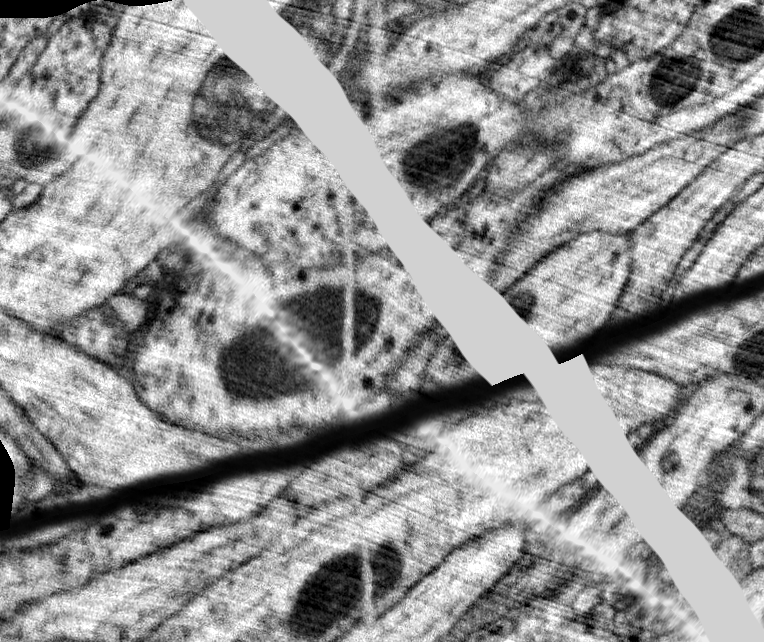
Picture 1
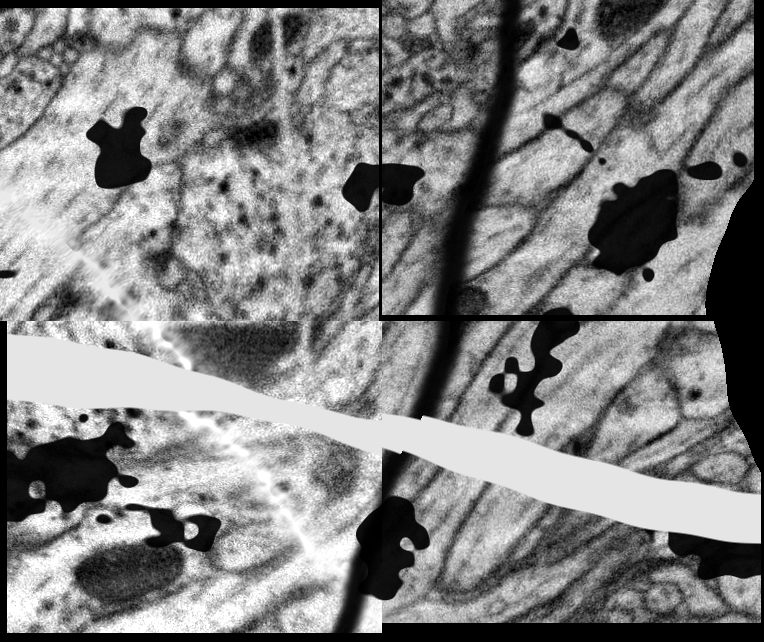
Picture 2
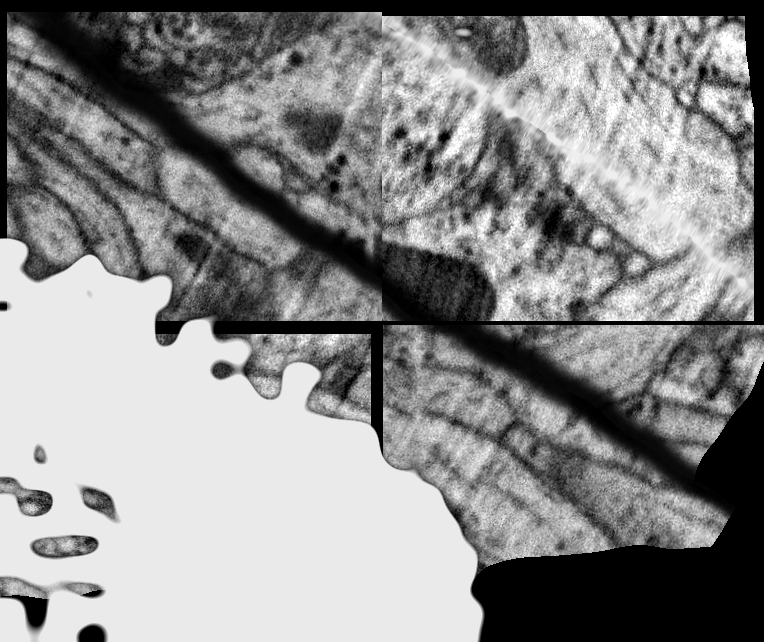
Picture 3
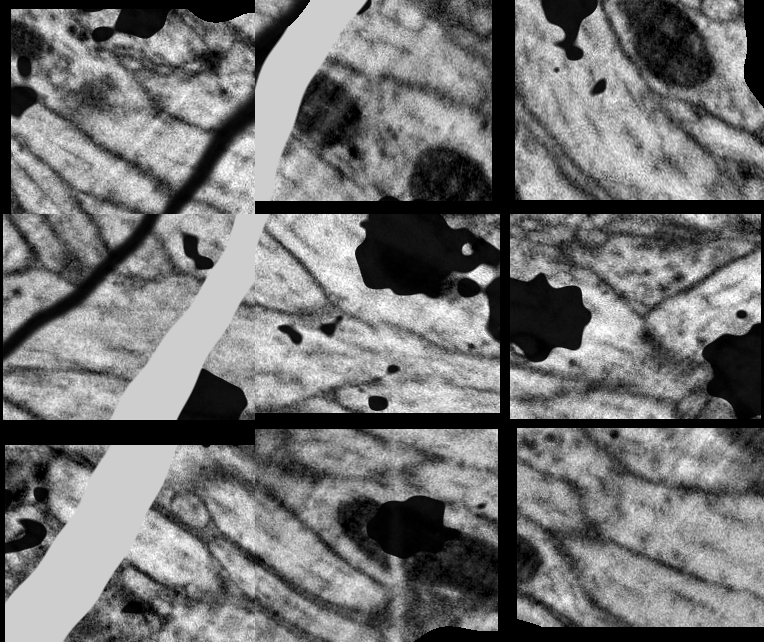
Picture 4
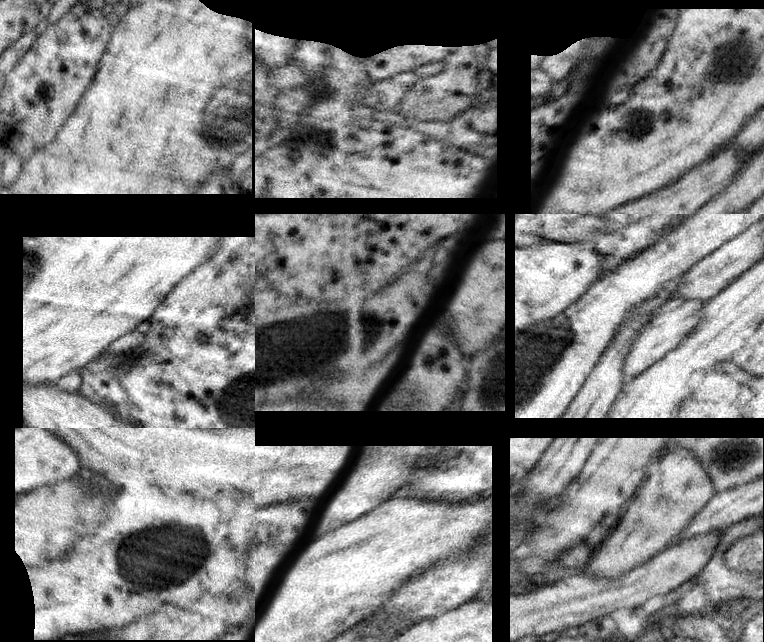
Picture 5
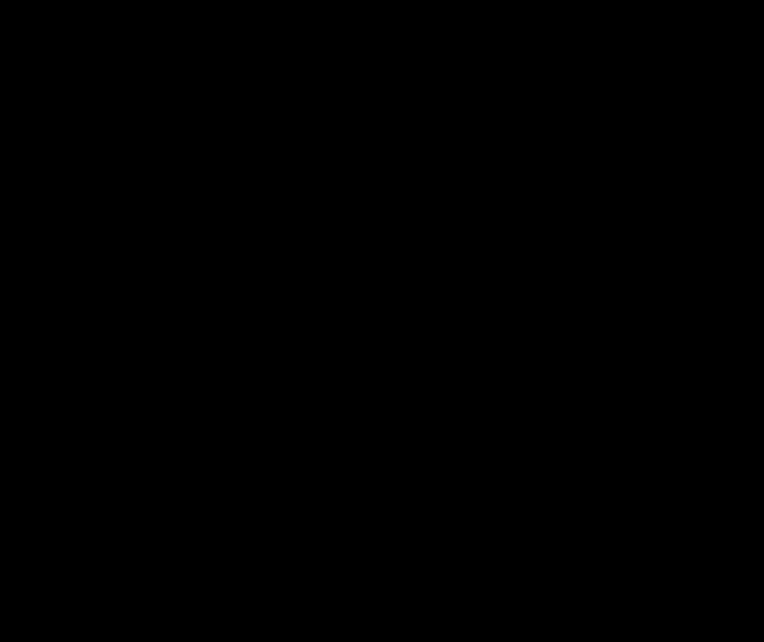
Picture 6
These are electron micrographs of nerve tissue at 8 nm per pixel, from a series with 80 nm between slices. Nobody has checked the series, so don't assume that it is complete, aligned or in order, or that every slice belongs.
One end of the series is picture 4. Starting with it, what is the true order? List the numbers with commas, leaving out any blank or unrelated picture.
4, 1, 3, 5, 2

